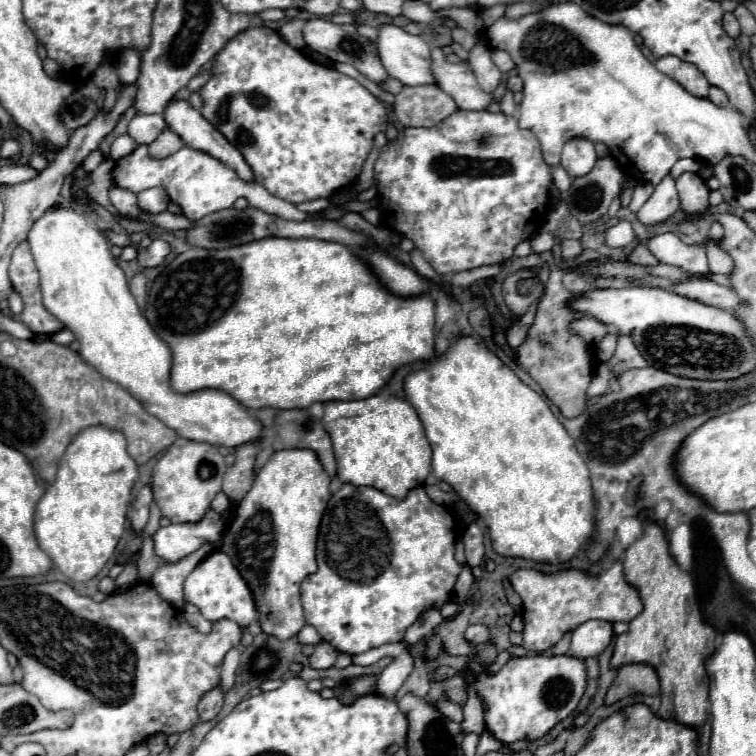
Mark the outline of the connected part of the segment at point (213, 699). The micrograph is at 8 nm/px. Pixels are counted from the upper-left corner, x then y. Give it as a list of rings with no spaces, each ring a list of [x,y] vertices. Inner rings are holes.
[[[217,685],[215,689],[207,691],[197,703],[197,711],[199,711],[201,721],[211,721],[219,713],[221,707],[223,707],[223,689]]]

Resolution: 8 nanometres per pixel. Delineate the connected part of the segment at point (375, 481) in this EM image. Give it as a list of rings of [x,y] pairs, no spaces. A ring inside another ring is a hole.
[[[373,395],[363,401],[327,401],[323,409],[321,421],[333,441],[341,483],[369,485],[395,499],[423,485],[431,471],[431,447],[411,403],[393,395]]]

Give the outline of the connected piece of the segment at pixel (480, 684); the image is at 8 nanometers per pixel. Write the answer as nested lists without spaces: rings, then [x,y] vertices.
[[[537,655],[537,657],[513,657],[497,675],[483,671],[477,677],[461,673],[467,685],[479,691],[487,703],[485,723],[487,731],[501,743],[511,743],[521,737],[539,739],[549,733],[559,721],[571,715],[583,697],[587,671],[583,661],[569,655]]]

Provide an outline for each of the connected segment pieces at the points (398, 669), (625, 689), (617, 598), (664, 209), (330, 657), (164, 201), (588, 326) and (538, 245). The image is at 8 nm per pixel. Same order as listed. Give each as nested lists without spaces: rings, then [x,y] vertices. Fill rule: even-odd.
[[[387,643],[387,645],[383,645],[379,649],[373,649],[373,651],[385,653],[387,657],[393,657],[393,661],[379,675],[379,685],[377,685],[377,691],[381,695],[385,695],[385,683],[387,683],[387,689],[391,691],[389,695],[393,695],[395,679],[407,677],[413,671],[413,655],[407,651],[407,647],[403,643]]]
[[[623,665],[611,683],[605,705],[613,705],[629,695],[659,695],[659,679],[653,667],[649,665]]]
[[[615,563],[601,577],[587,577],[575,569],[555,575],[545,575],[533,569],[517,569],[509,577],[509,583],[523,601],[523,647],[529,651],[544,652],[553,647],[565,631],[571,631],[571,627],[577,627],[589,619],[629,623],[643,609],[637,591],[623,579],[621,563]]]
[[[667,175],[647,199],[647,203],[639,209],[639,221],[643,225],[655,225],[667,221],[679,209],[679,195],[675,189],[675,179]]]
[[[321,641],[315,645],[315,651],[309,657],[309,663],[313,669],[329,669],[329,667],[333,667],[337,655],[339,653],[335,651],[335,647],[331,647],[327,641]]]
[[[152,188],[137,195],[137,205],[143,213],[157,215],[157,213],[163,213],[167,209],[169,199],[167,199],[167,193],[163,189]]]
[[[585,317],[585,319],[577,319],[571,323],[571,329],[581,335],[589,345],[597,345],[609,331],[607,331],[607,325],[593,319],[593,317]]]
[[[539,231],[539,233],[535,233],[535,235],[529,239],[529,243],[531,243],[533,253],[543,253],[543,251],[549,251],[555,241],[553,241],[553,237],[551,237],[549,233]]]

